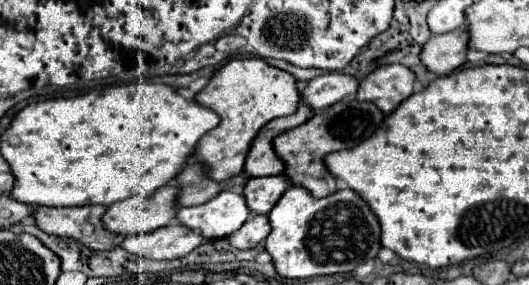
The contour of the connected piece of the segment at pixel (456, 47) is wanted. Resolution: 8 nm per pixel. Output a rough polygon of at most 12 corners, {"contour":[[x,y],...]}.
{"contour":[[467,31],[433,35],[419,59],[447,75],[465,65]]}

